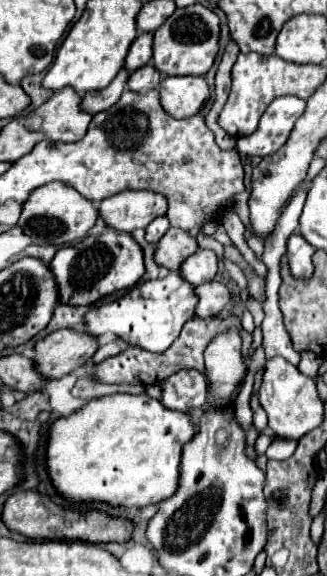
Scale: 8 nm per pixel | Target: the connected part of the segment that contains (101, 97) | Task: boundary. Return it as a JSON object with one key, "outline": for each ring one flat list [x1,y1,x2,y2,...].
{"outline":[[121,70,115,80,111,82,111,86,107,86,107,90,99,90,99,92,91,92,91,94,85,94,81,98,81,110,83,112,89,112,89,114,97,114,97,112,103,112,103,110,109,110,113,104,119,102,121,98,121,92,127,84,127,72]]}

